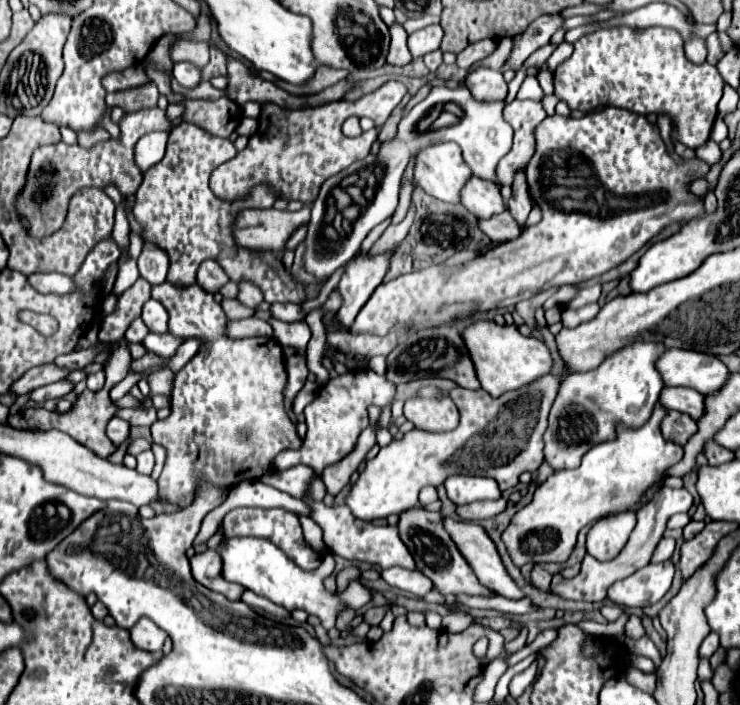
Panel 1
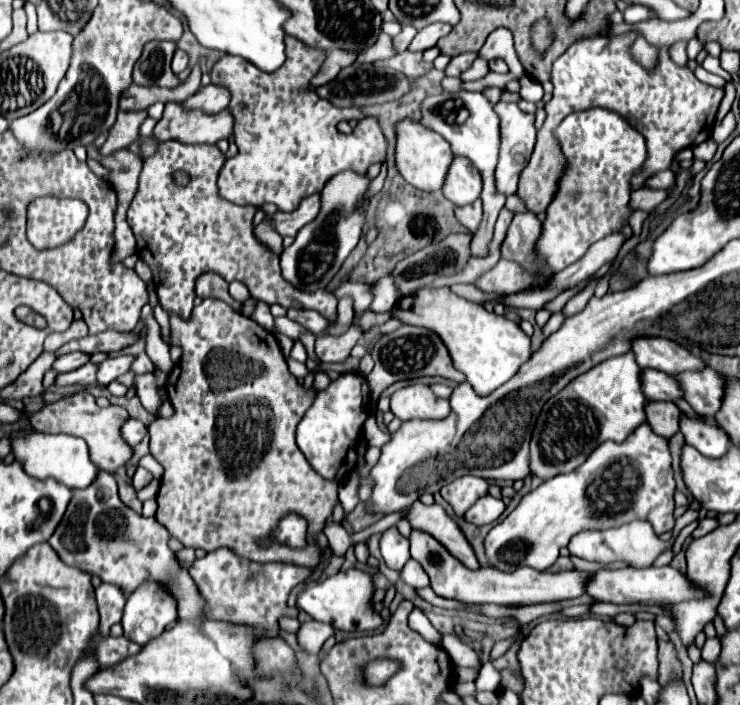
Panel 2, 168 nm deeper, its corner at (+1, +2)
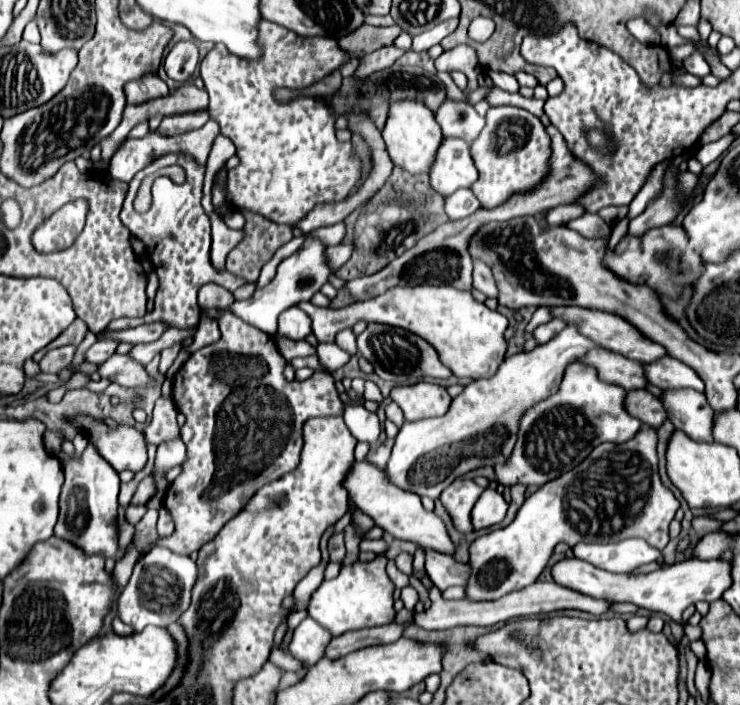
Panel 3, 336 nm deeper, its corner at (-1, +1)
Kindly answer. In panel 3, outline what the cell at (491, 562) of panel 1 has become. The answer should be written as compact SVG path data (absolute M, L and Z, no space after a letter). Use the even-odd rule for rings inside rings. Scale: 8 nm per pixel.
M355 461L349 477L347 477L347 491L353 497L353 503L357 505L357 509L361 509L365 515L369 515L375 525L379 525L383 531L391 533L397 539L405 539L405 541L413 541L417 545L421 545L423 549L433 549L445 555L453 555L455 553L455 545L451 543L451 537L447 535L445 523L441 521L441 517L435 511L427 511L421 505L421 499L415 493L397 489L395 485L391 485L385 479L385 473L379 471L375 465L367 463L367 461Z

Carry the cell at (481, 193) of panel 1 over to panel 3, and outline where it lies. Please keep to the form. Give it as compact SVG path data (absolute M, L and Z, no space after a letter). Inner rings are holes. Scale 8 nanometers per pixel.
M443 139L429 177L431 187L443 197L449 197L457 189L471 187L477 179L477 169L471 161L469 145L461 139Z

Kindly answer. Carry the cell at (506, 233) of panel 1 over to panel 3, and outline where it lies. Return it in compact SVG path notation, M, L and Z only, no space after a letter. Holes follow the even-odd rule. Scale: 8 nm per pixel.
M459 189L457 193L453 193L453 195L449 195L449 197L445 199L445 213L447 213L449 217L455 217L455 221L469 217L469 215L475 213L479 207L481 207L481 205L479 205L479 201L473 197L471 189Z

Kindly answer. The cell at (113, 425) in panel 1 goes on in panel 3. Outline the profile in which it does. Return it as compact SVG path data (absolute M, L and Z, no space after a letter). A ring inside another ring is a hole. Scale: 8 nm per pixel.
M159 397L153 409L153 419L143 429L145 441L159 445L161 441L179 437L179 425L175 421L175 415L177 415L177 409L171 397Z

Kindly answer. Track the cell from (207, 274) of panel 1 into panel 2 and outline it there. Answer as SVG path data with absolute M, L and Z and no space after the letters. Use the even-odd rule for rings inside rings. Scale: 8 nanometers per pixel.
M207 272L207 274L197 278L197 296L203 298L203 300L205 298L217 298L217 300L223 300L223 302L233 300L227 292L227 282L213 272Z

